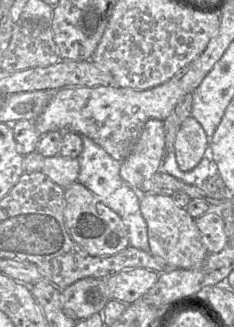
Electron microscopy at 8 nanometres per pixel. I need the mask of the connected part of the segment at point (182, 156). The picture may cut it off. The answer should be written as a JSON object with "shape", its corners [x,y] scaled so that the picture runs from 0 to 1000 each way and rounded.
{"shape":[[[808,355],[774,382],[752,413],[744,465],[765,514],[803,526],[850,505],[893,471],[897,425],[863,382]]]}

